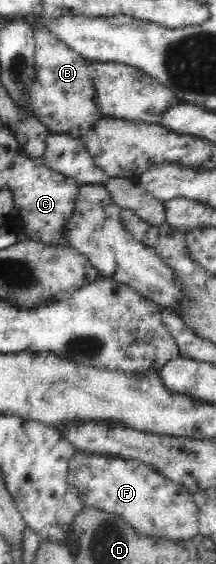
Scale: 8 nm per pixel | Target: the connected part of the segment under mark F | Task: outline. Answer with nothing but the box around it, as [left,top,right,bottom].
[67,450,198,541]

